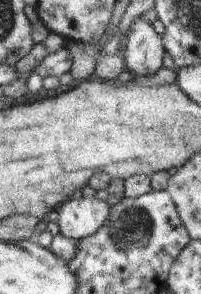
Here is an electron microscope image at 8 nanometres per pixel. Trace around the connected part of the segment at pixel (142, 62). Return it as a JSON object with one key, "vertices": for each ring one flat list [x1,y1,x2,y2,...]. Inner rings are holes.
{"vertices":[[136,17,126,35,124,57,133,77,154,76,162,68,162,35,151,22]]}

